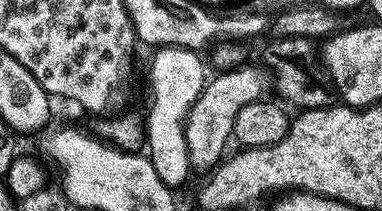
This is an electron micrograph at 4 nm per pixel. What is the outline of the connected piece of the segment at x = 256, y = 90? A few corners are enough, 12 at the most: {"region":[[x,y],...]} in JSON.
{"region":[[252,64],[219,73],[186,121],[195,175],[213,175],[244,106],[270,90]]}

